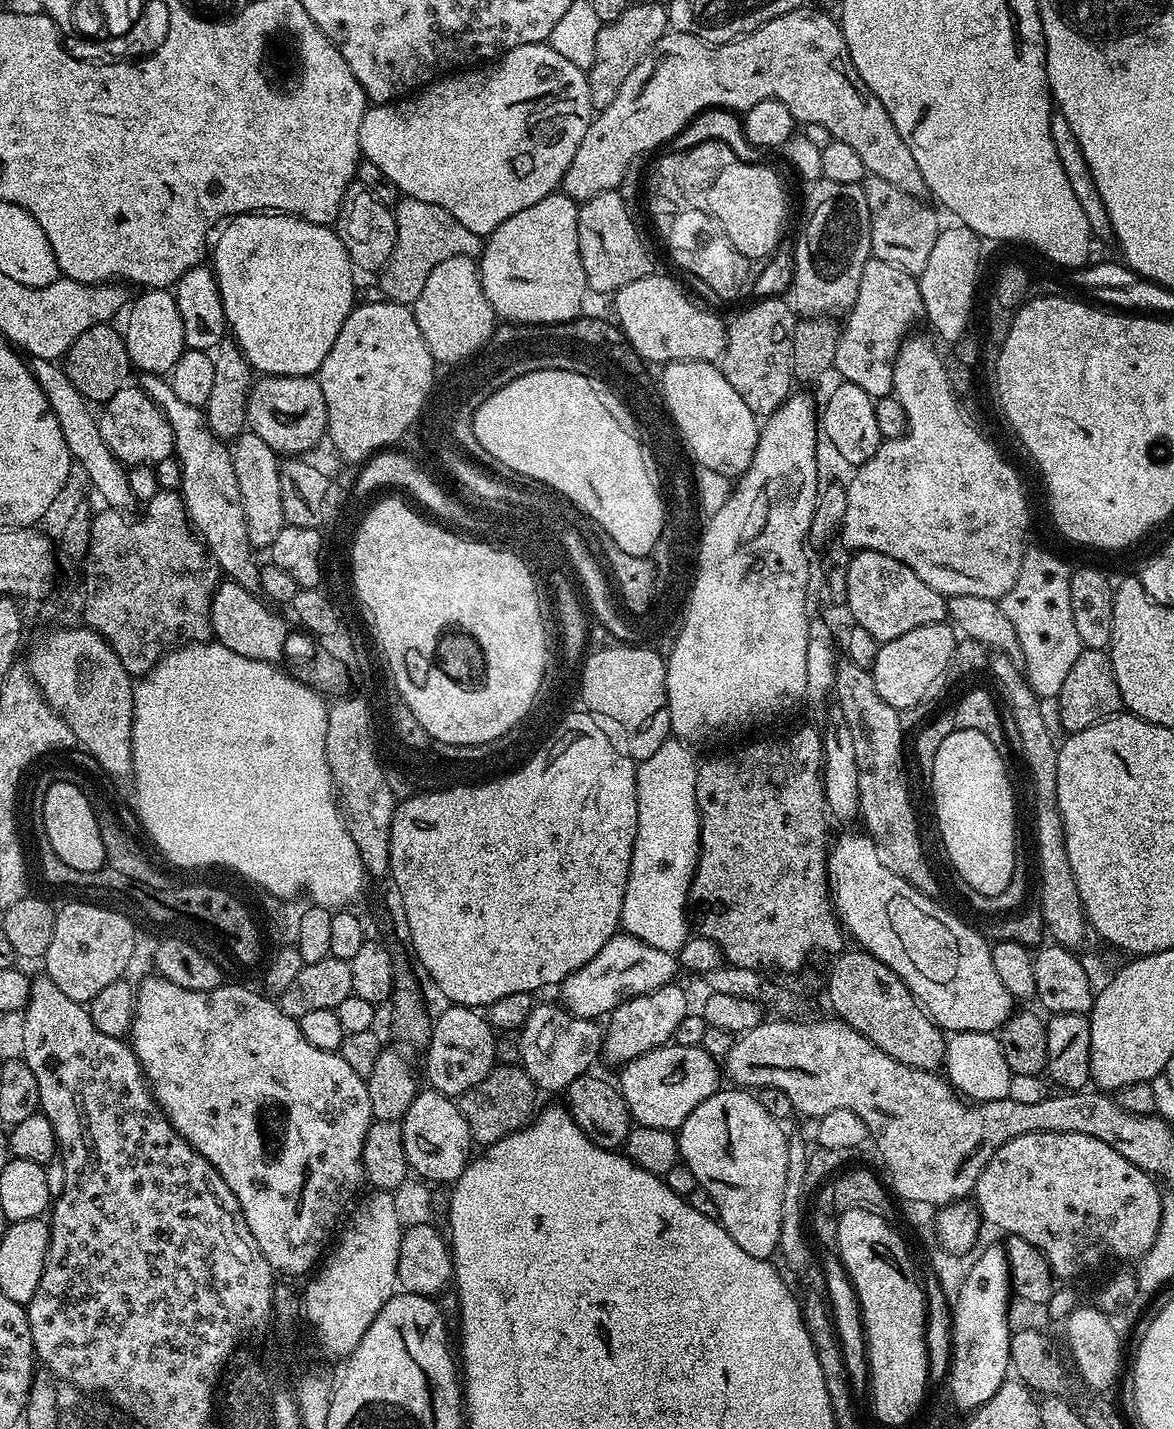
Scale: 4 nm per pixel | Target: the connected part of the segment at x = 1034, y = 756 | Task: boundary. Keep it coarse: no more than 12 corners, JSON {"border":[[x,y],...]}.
{"border":[[991,657],[1036,799],[1038,907],[1076,950],[1086,917],[1058,810],[1058,744],[1011,657]]}

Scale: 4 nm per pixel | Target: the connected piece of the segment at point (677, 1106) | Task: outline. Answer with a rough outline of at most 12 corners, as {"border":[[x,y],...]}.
{"border":[[669,1042],[619,1069],[642,1128],[679,1130],[721,1087],[704,1048]]}

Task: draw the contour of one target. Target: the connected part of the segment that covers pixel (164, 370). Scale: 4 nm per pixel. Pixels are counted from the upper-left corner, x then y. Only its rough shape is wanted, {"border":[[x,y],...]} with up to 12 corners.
{"border":[[135,297],[122,328],[137,373],[164,376],[186,350],[176,297]]}

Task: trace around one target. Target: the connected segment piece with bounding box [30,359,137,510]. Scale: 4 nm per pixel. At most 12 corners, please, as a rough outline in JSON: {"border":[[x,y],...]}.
{"border":[[54,360],[31,361],[70,450],[107,507],[137,503],[125,465]]}

